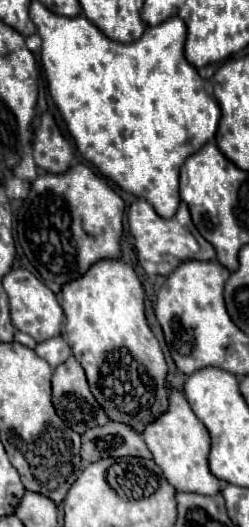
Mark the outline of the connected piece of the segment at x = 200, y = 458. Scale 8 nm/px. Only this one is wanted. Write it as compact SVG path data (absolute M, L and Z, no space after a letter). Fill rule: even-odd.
M170 391L170 407L156 423L146 427L144 443L150 449L152 459L166 475L166 481L176 491L194 491L200 495L216 495L222 491L222 481L214 477L208 467L210 435L180 391Z

